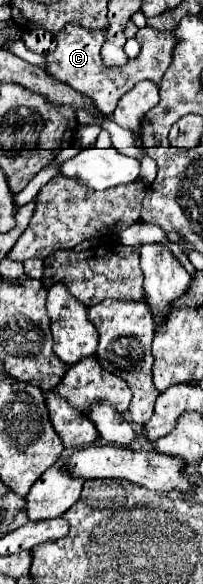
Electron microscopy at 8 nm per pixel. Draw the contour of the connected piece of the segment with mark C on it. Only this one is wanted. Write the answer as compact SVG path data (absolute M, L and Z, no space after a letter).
M67 25L65 29L61 29L57 33L57 49L49 55L45 55L47 61L47 71L51 77L73 85L77 91L89 95L95 101L95 107L105 113L111 115L117 107L117 101L133 89L135 83L143 81L143 79L151 79L155 83L161 81L163 73L167 71L169 63L171 63L171 53L175 47L175 37L171 33L161 33L155 31L151 27L143 27L137 31L137 41L141 43L141 53L137 59L127 61L123 67L115 67L115 69L105 69L101 63L101 45L105 41L105 33L103 31L87 31L83 27L77 25Z

